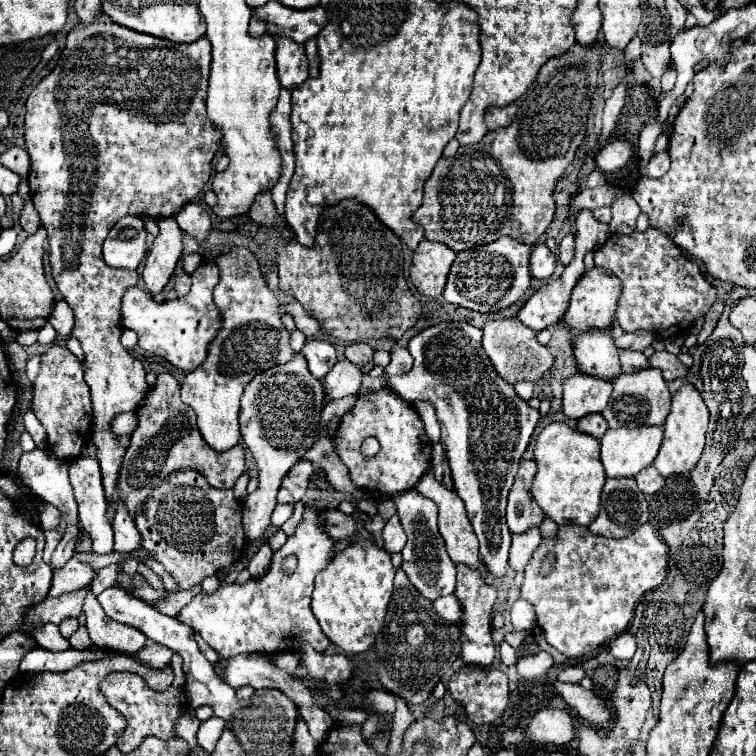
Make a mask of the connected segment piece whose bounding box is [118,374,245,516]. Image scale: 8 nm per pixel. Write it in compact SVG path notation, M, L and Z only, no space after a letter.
M158 374L158 384L140 402L136 414L138 428L132 434L118 478L118 490L122 492L132 516L136 514L136 508L144 504L146 494L156 488L156 482L168 478L168 474L180 468L200 472L214 488L234 488L236 480L245 472L245 454L240 444L228 452L216 452L204 442L196 426L196 414L180 400L180 384L172 374Z

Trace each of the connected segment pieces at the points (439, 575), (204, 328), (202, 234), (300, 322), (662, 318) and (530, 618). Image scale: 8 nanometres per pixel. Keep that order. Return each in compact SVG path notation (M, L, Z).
M416 490L396 494L392 500L396 502L400 522L408 534L408 544L402 550L402 570L406 572L414 588L428 600L436 600L440 596L452 594L456 586L456 564L452 564L452 560L448 558L444 540L436 526L438 506L432 500L418 494Z
M206 258L196 272L192 274L192 288L186 296L168 302L154 302L150 294L140 290L138 286L128 288L122 296L122 324L138 334L138 346L154 356L166 358L170 364L182 370L194 370L200 366L208 354L208 346L212 338L220 332L222 318L220 310L214 304L212 292L216 282L220 280L220 270L214 258Z
M198 202L186 204L176 214L176 222L178 222L180 230L190 234L198 244L202 244L202 246L206 244L206 238L210 234L210 214Z
M296 300L286 302L286 304L280 308L280 314L292 314L292 316L294 316L294 322L296 322L296 328L300 328L300 332L304 332L306 338L316 336L316 334L320 332L318 320L314 320L312 316L308 316L306 310L302 308L302 304L298 304Z
M656 228L632 232L630 236L612 234L606 244L594 252L594 262L622 280L622 298L618 302L616 320L624 332L648 330L664 340L680 336L716 302L716 288L706 282L700 266L694 260L684 258L672 238Z
M522 598L514 602L511 614L514 630L531 630L536 626L536 614L533 606Z

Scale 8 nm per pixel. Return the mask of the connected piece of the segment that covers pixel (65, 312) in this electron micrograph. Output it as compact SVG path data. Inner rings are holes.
M60 300L60 302L56 302L54 312L48 318L48 322L54 326L54 330L60 336L68 336L72 332L72 326L74 326L74 312L70 310L70 306L64 300Z

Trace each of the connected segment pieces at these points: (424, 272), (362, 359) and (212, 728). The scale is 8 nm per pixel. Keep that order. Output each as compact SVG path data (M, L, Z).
M422 240L414 252L410 278L416 290L428 298L436 298L444 292L450 266L456 258L456 252L440 242Z
M352 344L346 348L346 358L354 362L358 368L362 368L372 358L372 354L374 350L368 344Z
M216 716L210 718L210 720L206 720L206 722L202 722L200 730L198 730L198 744L208 754L212 754L212 750L214 750L216 742L220 740L220 734L222 734L224 728L226 728L226 722L222 718L216 718Z

